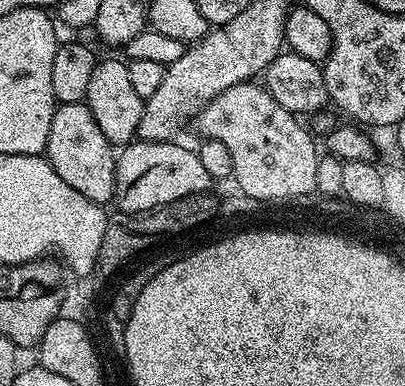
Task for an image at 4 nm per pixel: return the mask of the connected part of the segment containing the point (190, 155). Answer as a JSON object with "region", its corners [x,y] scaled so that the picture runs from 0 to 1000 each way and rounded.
{"region":[[[331,363],[286,402],[284,534],[291,547],[353,552],[388,536],[422,528],[444,510],[474,500],[501,500],[521,482],[501,422],[491,417],[484,386],[464,389],[437,363],[415,368],[353,368]]]}

